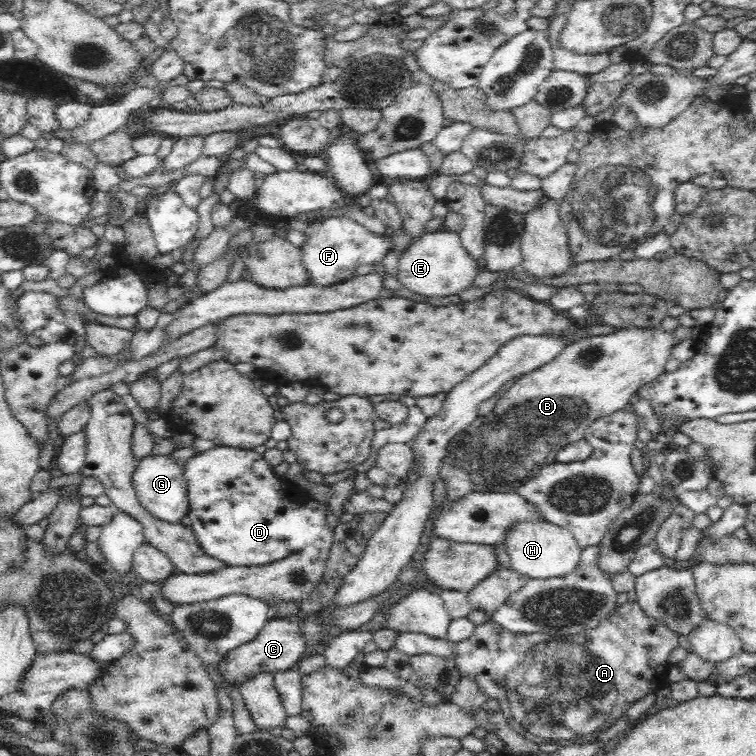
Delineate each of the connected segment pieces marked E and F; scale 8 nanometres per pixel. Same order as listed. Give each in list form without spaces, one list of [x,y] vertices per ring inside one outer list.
[[[439,229],[423,233],[398,253],[398,266],[393,276],[400,286],[424,298],[444,298],[466,290],[482,266],[475,264],[463,249],[459,233]]]
[[[324,217],[310,223],[306,232],[306,241],[300,248],[302,263],[313,278],[309,284],[330,286],[352,278],[350,273],[364,264],[377,265],[394,251],[394,239],[384,234],[377,234],[348,217]]]

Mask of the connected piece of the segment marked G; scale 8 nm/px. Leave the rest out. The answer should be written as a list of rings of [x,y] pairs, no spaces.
[[[150,455],[138,461],[132,476],[132,482],[138,502],[157,520],[168,524],[181,524],[182,518],[189,512],[187,484],[182,476],[183,467],[169,456],[152,457]]]

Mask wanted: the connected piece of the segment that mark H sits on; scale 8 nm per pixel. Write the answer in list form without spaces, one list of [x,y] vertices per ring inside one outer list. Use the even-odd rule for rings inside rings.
[[[546,519],[516,520],[506,531],[504,546],[508,551],[510,567],[519,574],[528,576],[529,579],[563,577],[576,570],[583,552],[570,531],[556,526]]]

